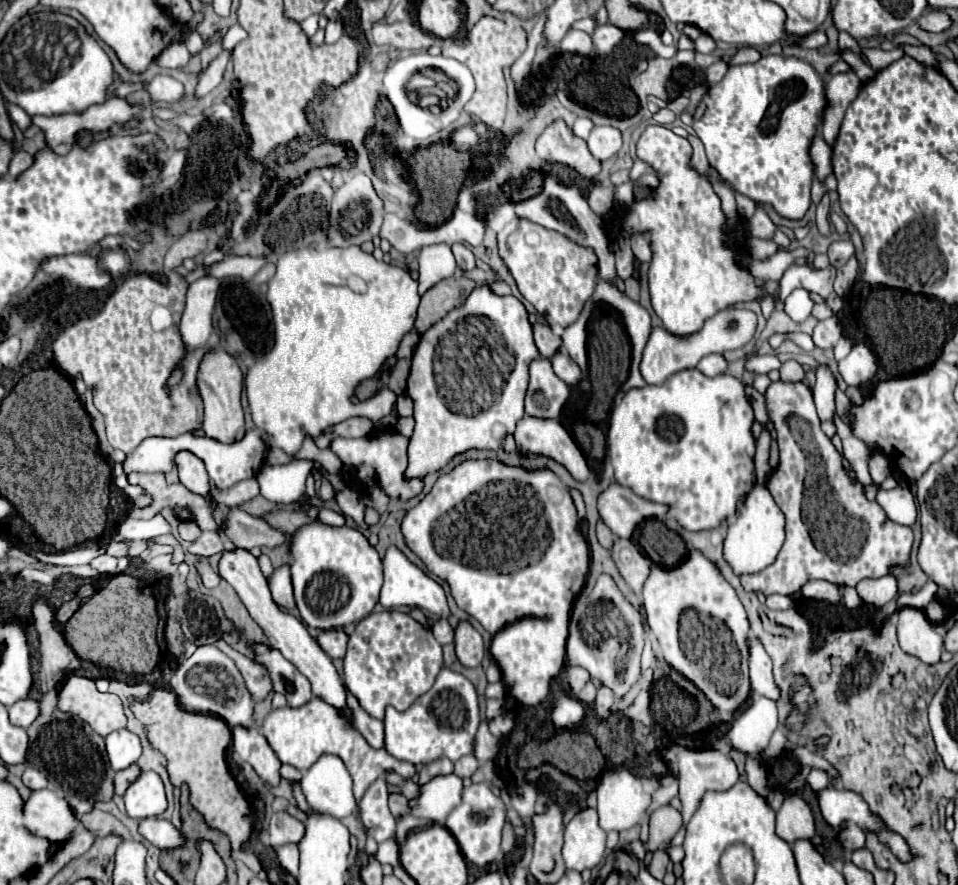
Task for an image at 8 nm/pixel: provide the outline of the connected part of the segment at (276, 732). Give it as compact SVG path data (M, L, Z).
M312 698L308 704L304 704L300 708L284 706L284 708L272 710L266 716L260 732L268 740L270 748L276 752L280 762L282 764L290 764L290 766L294 766L298 770L308 770L322 754L334 754L334 756L342 758L342 762L346 764L346 768L348 768L348 772L350 772L350 776L354 780L354 796L356 796L358 802L364 796L366 788L376 778L380 778L386 770L394 770L402 778L412 778L414 772L416 772L416 768L410 762L396 760L386 750L374 750L360 736L360 732L354 730L350 726L350 722L338 714L336 708L332 708L330 704L322 702L320 698Z

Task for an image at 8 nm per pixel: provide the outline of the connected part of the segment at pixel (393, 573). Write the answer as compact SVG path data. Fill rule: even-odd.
M394 544L386 548L384 554L384 586L380 592L380 604L386 610L398 608L398 606L408 606L408 608L422 608L438 618L448 618L448 604L446 604L446 594L444 588L430 578L424 570L420 570L416 564L412 564Z

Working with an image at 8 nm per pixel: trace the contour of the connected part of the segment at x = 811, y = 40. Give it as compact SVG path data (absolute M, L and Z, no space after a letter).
M817 30L807 37L802 38L797 46L800 48L807 49L818 49L822 46L825 46L828 42L827 36L824 31Z

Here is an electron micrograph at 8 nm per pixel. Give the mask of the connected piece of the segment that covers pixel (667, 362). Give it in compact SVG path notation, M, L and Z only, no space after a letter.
M726 308L720 310L718 314L714 314L710 320L704 322L702 330L686 336L686 338L678 338L672 336L670 332L666 332L664 328L652 328L652 334L644 346L642 352L642 362L640 362L640 374L646 380L646 384L662 384L666 382L672 374L686 370L686 368L694 368L698 364L700 358L712 354L712 352L728 352L734 348L744 346L752 334L756 330L756 316L750 310L736 310L736 308Z

